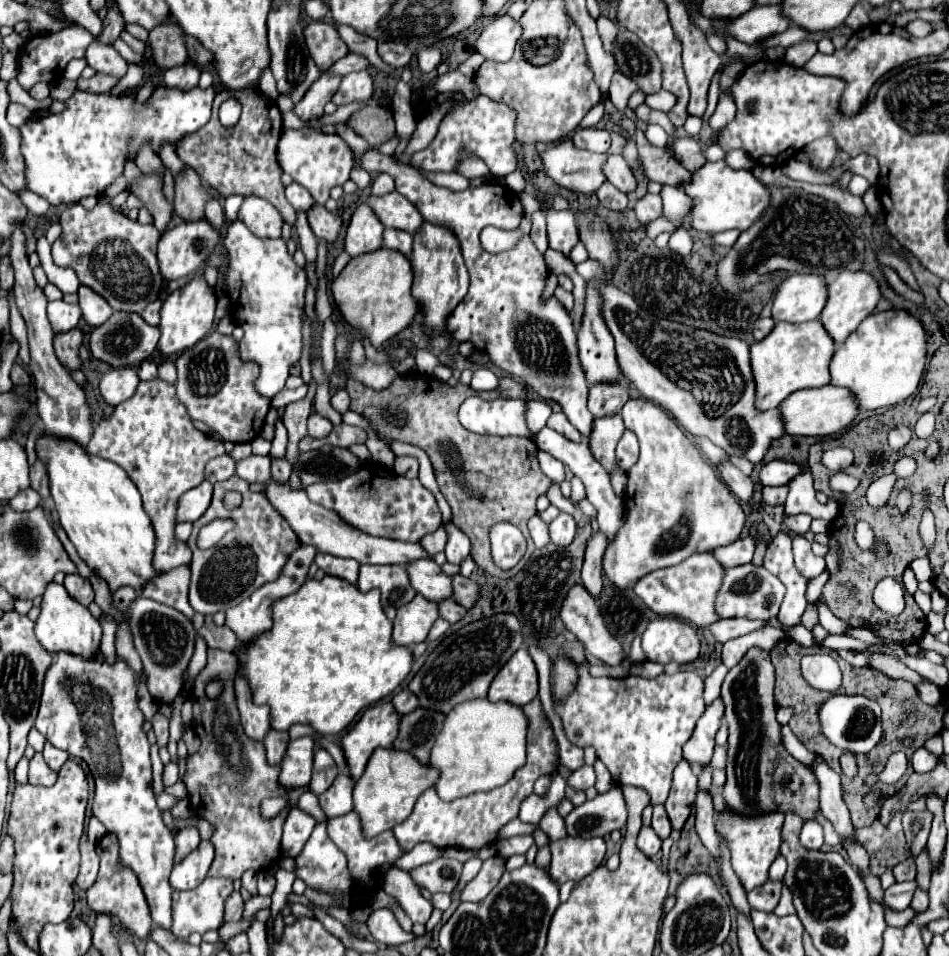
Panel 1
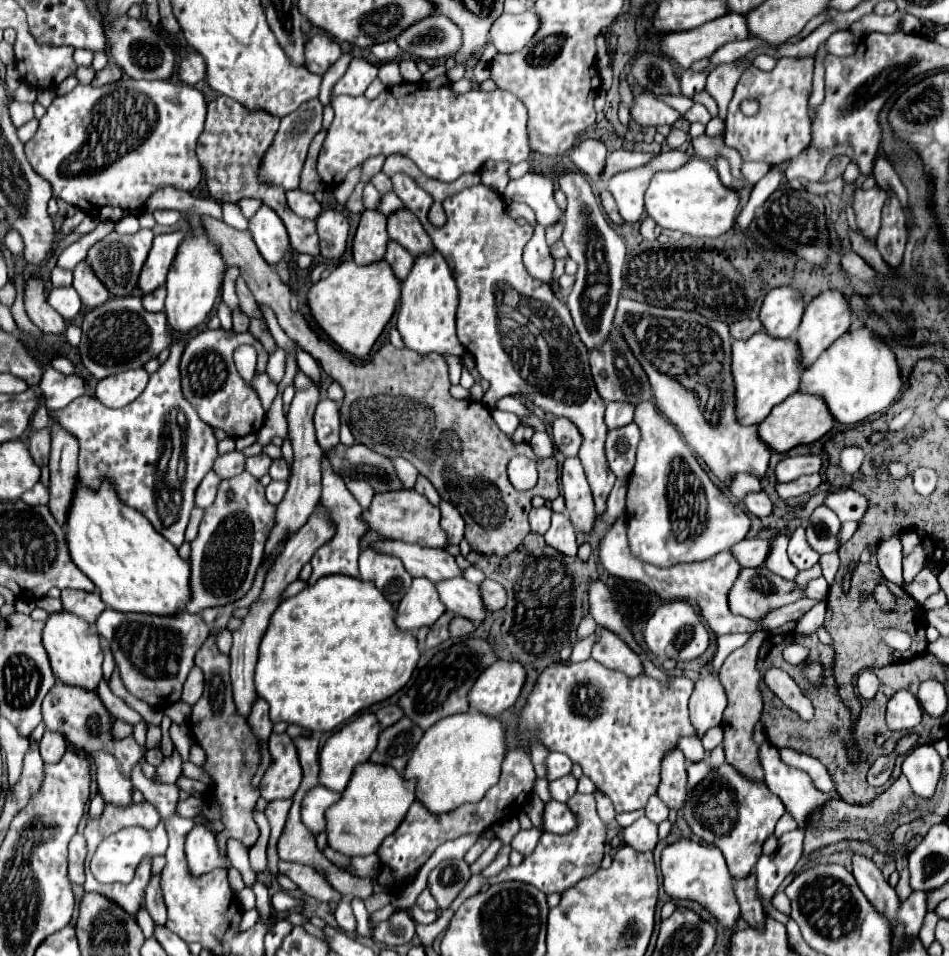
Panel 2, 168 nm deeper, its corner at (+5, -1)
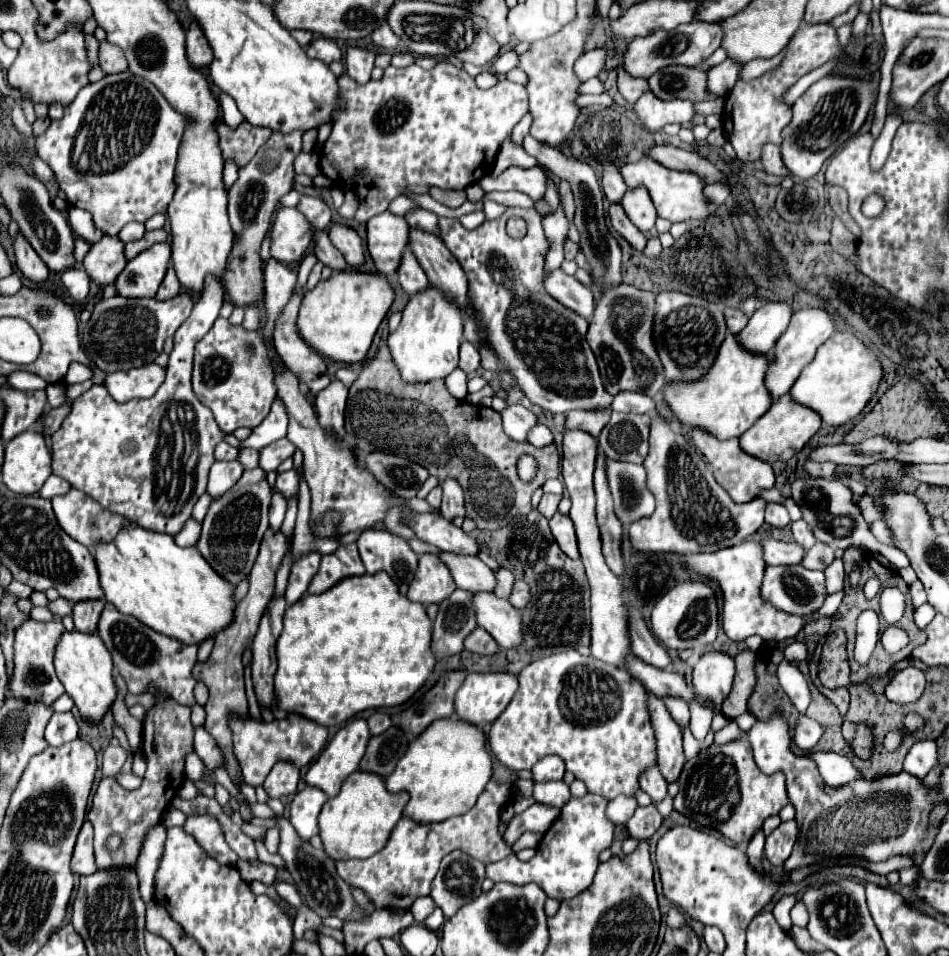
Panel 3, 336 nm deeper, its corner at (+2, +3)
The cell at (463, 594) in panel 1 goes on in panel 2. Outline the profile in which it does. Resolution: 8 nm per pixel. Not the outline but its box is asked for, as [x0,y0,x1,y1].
[481,579,507,611]

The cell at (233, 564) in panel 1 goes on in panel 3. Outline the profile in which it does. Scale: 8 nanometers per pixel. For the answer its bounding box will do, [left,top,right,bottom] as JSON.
[198,469,272,585]

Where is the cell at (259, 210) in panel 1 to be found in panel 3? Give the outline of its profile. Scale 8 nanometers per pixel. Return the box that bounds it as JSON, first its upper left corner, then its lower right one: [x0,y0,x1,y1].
[270,207,312,263]

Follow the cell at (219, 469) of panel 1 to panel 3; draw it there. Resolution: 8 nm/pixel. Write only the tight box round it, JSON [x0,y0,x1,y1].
[238,449,258,469]

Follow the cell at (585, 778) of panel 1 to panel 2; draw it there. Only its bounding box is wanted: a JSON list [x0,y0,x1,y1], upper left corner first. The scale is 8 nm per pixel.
[549,775,577,803]

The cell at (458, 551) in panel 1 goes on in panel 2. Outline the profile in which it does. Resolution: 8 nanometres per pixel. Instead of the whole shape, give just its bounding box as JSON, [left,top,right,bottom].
[439,501,465,545]

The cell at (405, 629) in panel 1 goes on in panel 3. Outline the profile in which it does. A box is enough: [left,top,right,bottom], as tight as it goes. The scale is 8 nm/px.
[408,555,456,605]

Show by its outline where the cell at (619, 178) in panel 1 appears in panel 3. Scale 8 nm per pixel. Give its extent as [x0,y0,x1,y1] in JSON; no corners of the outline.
[622,185,656,233]

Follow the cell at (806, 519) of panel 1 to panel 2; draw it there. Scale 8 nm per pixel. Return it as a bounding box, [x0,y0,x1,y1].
[825,489,869,523]

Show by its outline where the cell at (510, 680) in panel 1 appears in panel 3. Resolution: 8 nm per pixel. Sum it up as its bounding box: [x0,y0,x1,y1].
[456,673,516,725]

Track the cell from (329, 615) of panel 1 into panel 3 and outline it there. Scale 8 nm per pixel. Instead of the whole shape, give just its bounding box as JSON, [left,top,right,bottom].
[276,573,436,727]

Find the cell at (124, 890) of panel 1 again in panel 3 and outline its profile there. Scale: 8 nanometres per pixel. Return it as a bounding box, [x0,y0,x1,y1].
[88,687,194,869]

